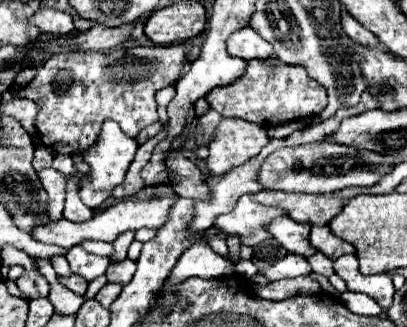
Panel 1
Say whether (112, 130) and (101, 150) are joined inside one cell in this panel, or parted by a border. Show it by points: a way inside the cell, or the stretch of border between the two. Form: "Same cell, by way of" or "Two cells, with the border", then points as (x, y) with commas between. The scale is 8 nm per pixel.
Same cell, by way of (111, 142)

